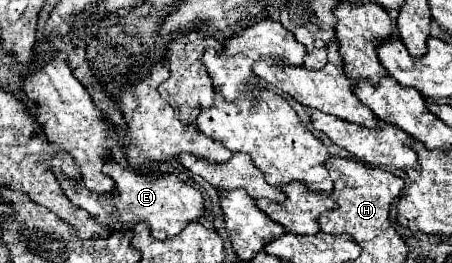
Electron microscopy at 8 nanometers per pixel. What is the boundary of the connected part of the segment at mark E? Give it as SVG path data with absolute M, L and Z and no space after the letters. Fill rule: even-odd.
M105 162L105 174L115 182L113 192L109 194L97 194L87 190L85 186L75 184L67 174L63 174L59 168L51 168L61 182L61 188L69 196L69 200L75 206L81 206L87 210L97 222L101 222L105 228L111 230L127 230L135 226L135 222L145 220L151 226L151 236L157 240L165 240L171 236L177 236L181 228L187 226L191 220L199 220L203 214L203 196L193 186L181 182L175 174L163 174L163 176L151 176L141 174L131 168L123 168L117 162Z

